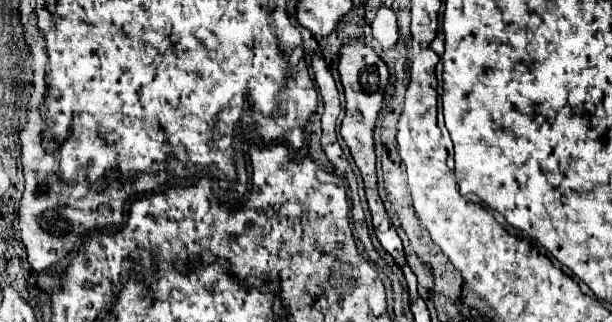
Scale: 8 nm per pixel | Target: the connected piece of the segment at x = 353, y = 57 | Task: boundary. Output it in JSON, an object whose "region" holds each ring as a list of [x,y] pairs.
{"region":[[[351,41],[347,45],[343,45],[341,49],[341,63],[339,63],[339,77],[341,77],[341,83],[343,83],[343,89],[345,89],[345,101],[347,101],[347,113],[345,113],[345,119],[341,123],[341,135],[343,135],[343,141],[347,143],[361,175],[363,175],[363,181],[365,186],[365,194],[369,211],[371,211],[371,217],[373,217],[373,227],[375,227],[375,233],[379,237],[379,243],[383,245],[383,249],[393,255],[393,253],[401,253],[401,258],[405,260],[403,253],[403,245],[401,245],[401,239],[395,231],[395,227],[391,225],[389,221],[389,215],[381,203],[381,197],[377,193],[377,175],[376,175],[376,155],[375,145],[373,141],[373,129],[375,129],[375,121],[379,117],[379,111],[385,103],[385,89],[387,89],[387,83],[389,83],[389,69],[385,65],[385,61],[381,61],[381,57],[357,43],[357,41]]]}

